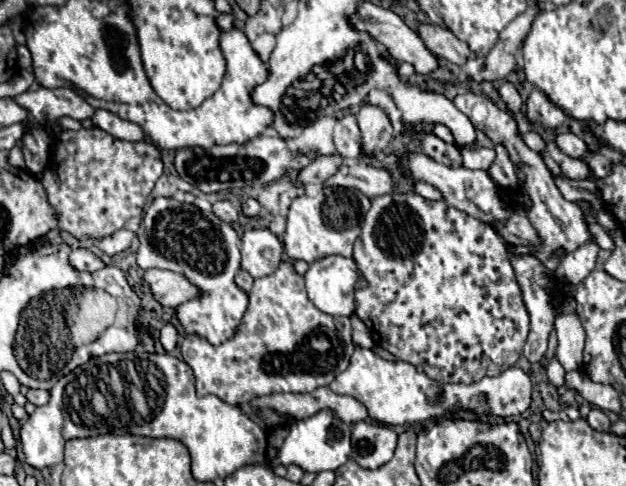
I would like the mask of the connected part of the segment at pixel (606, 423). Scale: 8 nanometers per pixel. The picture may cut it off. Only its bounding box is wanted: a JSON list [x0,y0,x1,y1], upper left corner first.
[586,409,610,431]

